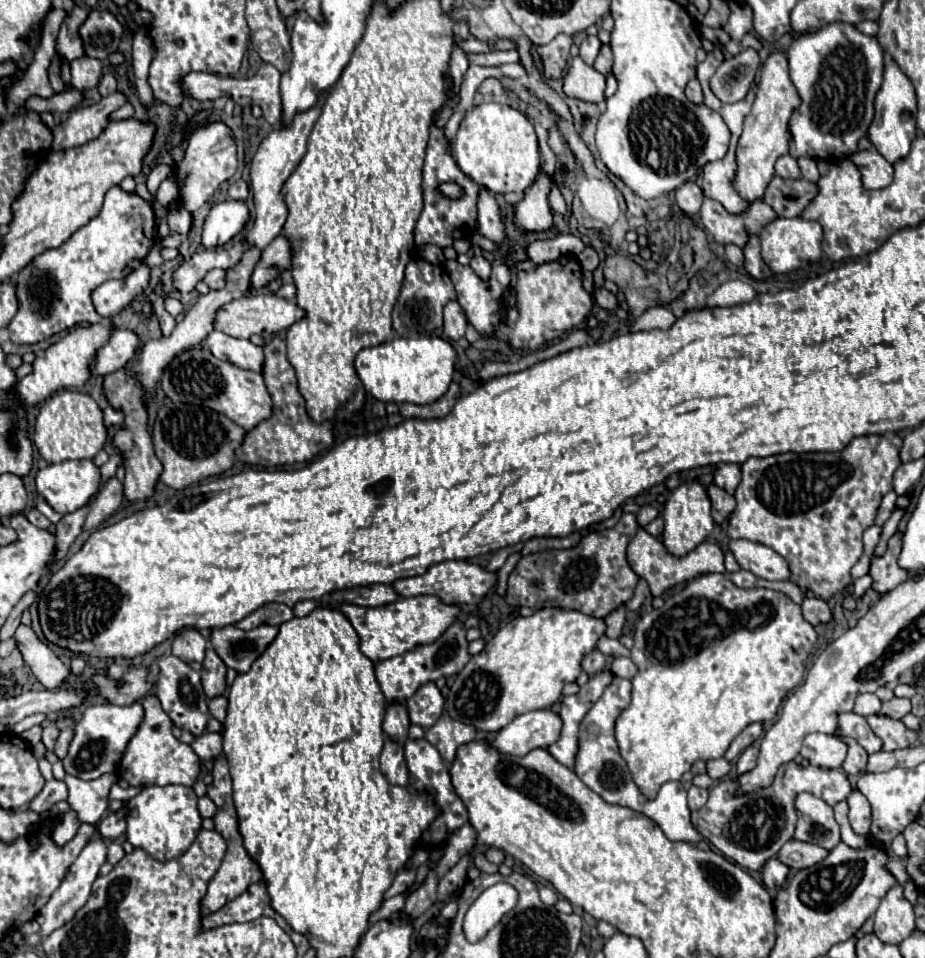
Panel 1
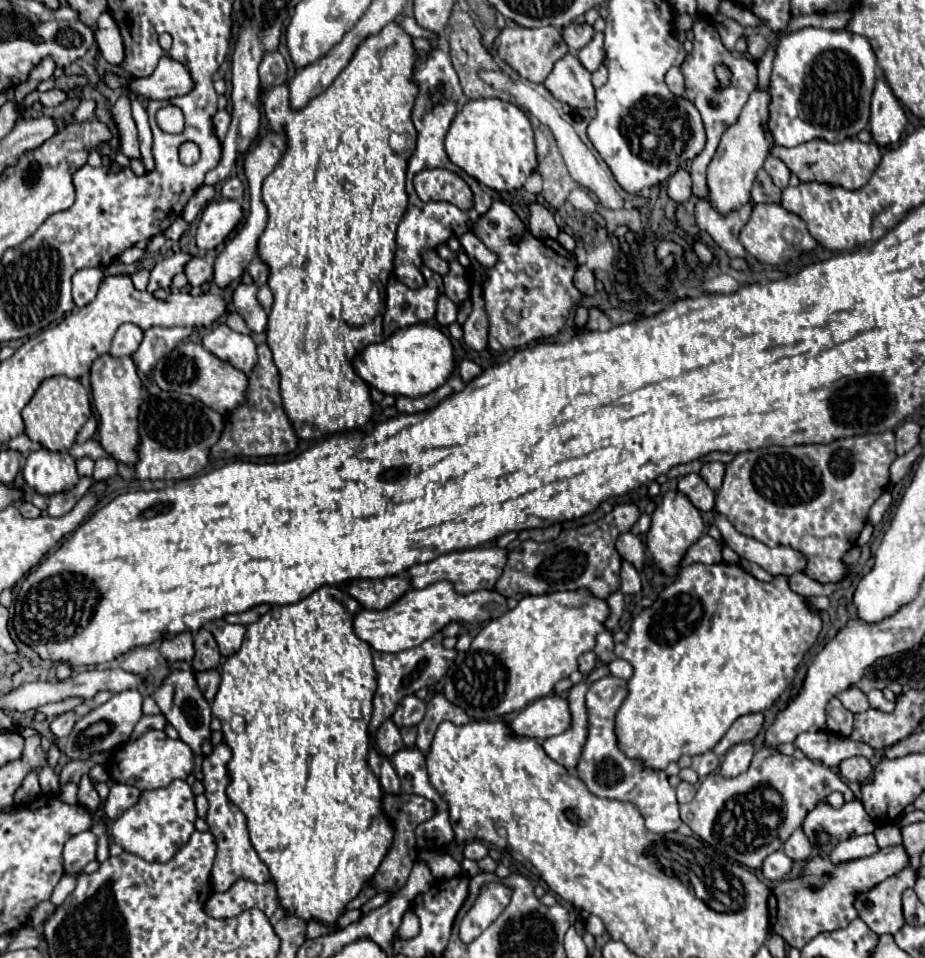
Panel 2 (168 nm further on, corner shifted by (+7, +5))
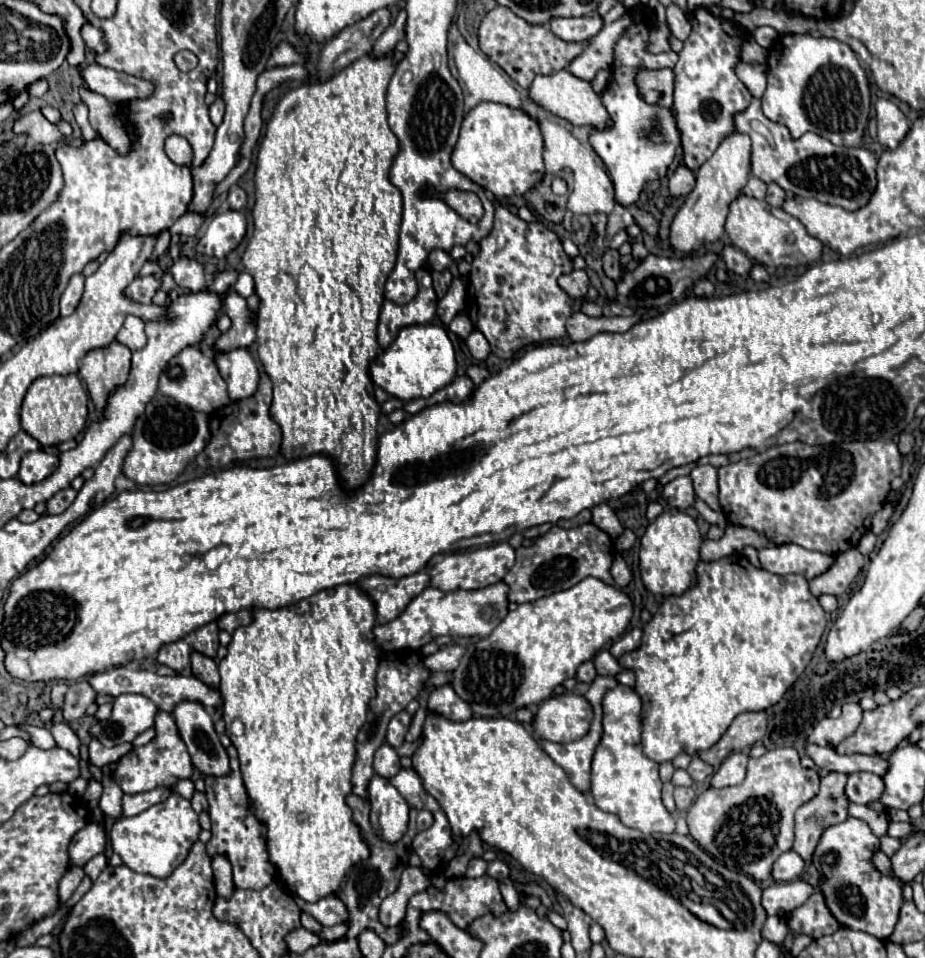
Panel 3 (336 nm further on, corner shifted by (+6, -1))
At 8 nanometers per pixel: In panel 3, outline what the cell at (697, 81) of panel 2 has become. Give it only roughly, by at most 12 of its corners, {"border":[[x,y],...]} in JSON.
{"border":[[707,9],[675,65],[673,113],[697,171],[753,95],[743,33]]}

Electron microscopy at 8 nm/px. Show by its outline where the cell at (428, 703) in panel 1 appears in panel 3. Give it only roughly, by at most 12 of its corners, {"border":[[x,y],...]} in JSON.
{"border":[[407,711],[397,713],[387,729],[387,743],[399,747],[411,725]]}

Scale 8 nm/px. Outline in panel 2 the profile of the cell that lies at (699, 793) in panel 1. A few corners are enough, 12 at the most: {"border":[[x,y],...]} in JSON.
{"border":[[680,781],[676,787],[678,803],[688,803],[696,795],[694,785]]}

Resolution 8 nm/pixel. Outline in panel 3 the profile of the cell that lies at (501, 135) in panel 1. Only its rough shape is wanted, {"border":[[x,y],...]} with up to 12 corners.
{"border":[[479,103],[451,153],[495,197],[545,173],[539,125]]}

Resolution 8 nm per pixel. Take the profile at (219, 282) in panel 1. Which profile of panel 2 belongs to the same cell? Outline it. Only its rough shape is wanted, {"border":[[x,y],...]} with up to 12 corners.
{"border":[[192,257],[186,279],[192,287],[208,283],[214,275],[206,259]]}

